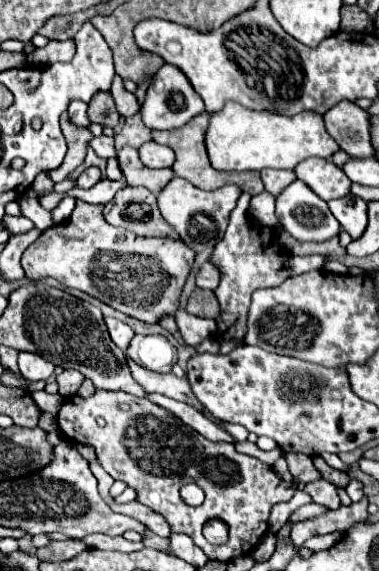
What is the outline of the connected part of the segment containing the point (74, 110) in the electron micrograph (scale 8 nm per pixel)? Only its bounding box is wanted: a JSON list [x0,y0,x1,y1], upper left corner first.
[68,100,90,128]

